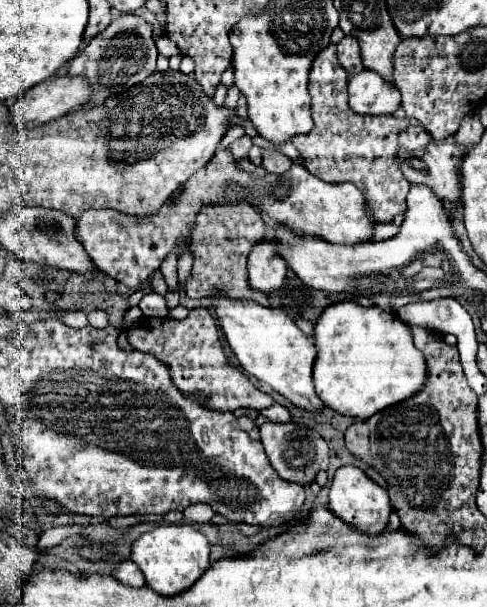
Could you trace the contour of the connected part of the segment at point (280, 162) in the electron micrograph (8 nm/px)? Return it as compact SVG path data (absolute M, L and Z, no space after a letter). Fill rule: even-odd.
M269 146L261 148L261 158L263 158L263 168L271 174L283 174L293 164L285 154L279 154L279 150L269 148Z

